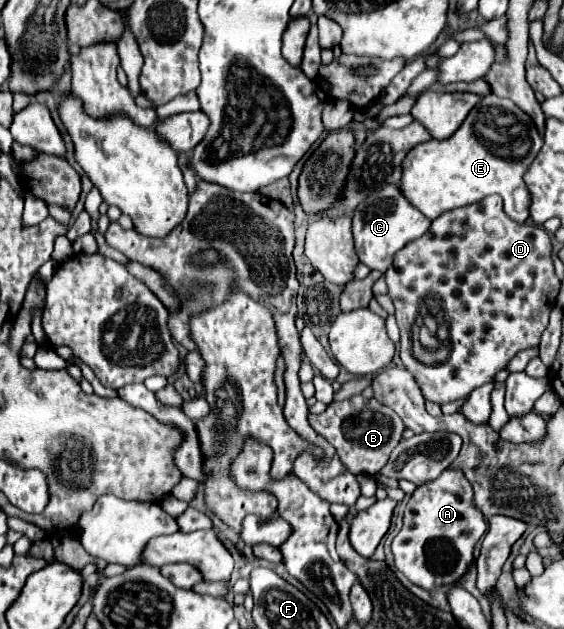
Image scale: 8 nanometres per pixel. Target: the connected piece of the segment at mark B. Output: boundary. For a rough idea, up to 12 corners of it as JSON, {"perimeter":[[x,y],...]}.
{"perimeter":[[354,395],[310,415],[354,475],[376,475],[402,419]]}

